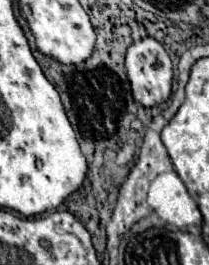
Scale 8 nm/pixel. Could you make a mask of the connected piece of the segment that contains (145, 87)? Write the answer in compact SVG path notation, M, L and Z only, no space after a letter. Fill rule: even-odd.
M143 38L129 46L125 70L133 100L143 108L155 108L169 98L173 66L155 38Z

